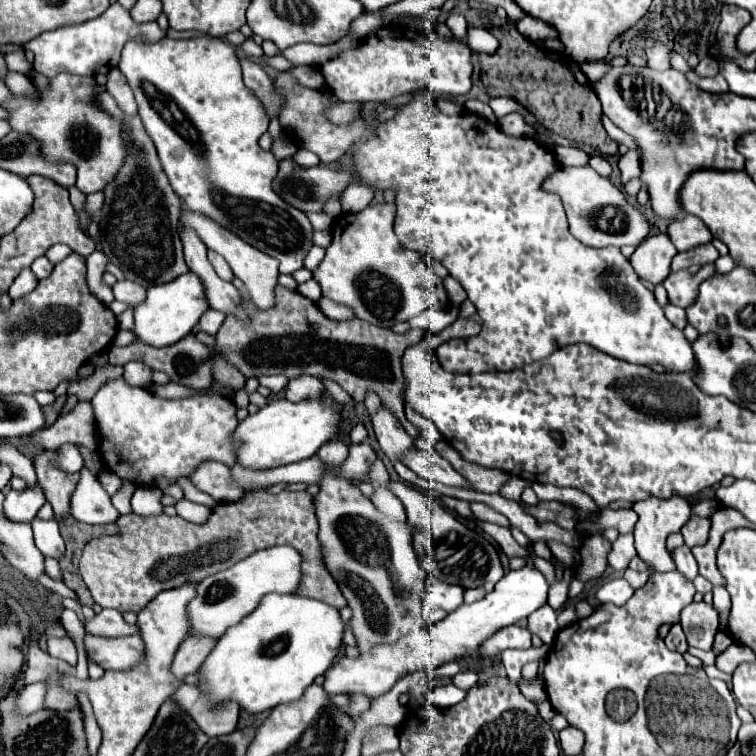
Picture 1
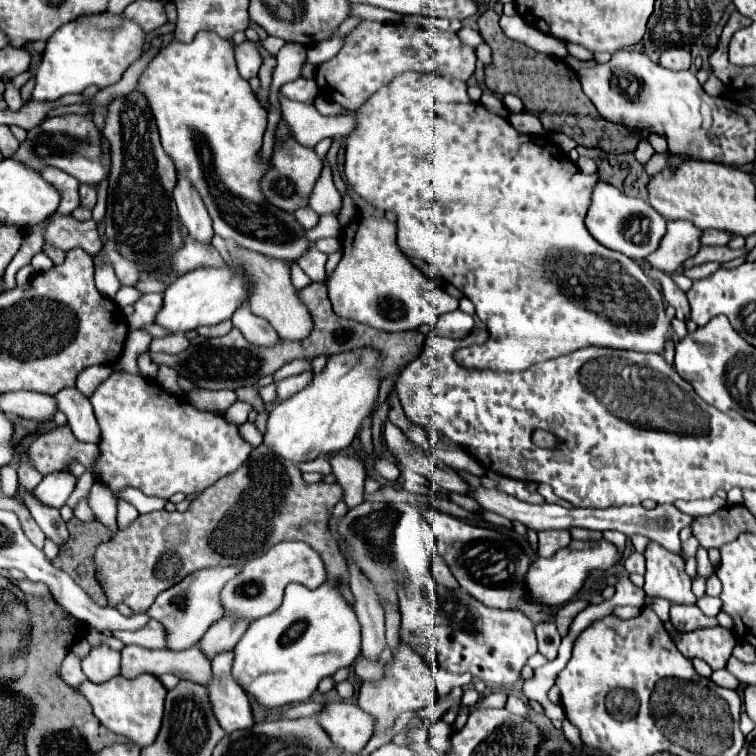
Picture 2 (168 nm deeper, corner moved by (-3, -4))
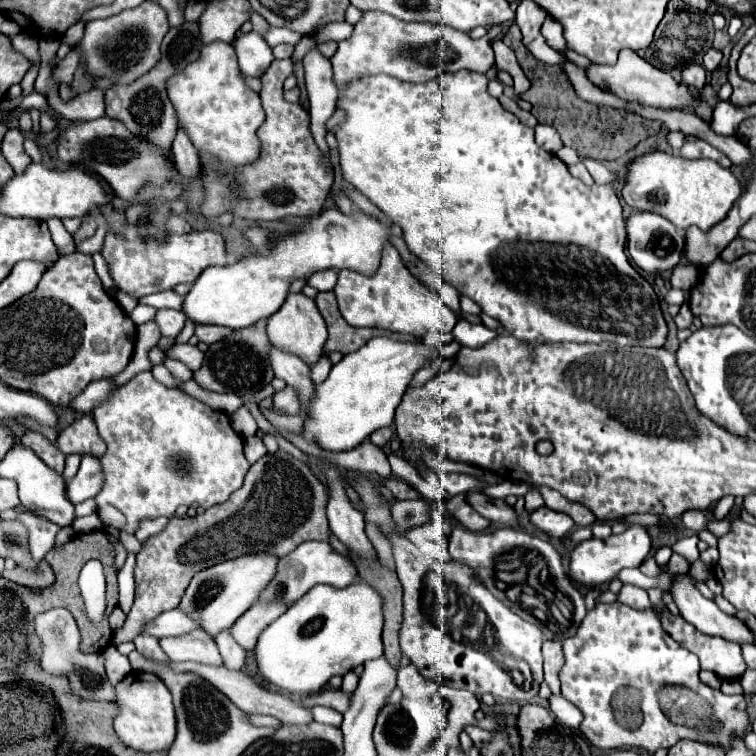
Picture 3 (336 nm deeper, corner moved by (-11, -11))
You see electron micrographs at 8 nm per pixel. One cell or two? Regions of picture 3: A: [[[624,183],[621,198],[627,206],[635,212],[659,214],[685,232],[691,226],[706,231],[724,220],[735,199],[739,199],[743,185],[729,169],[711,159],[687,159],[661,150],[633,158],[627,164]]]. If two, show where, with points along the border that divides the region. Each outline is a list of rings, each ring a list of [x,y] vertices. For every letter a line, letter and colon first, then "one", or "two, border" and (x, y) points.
A: one

